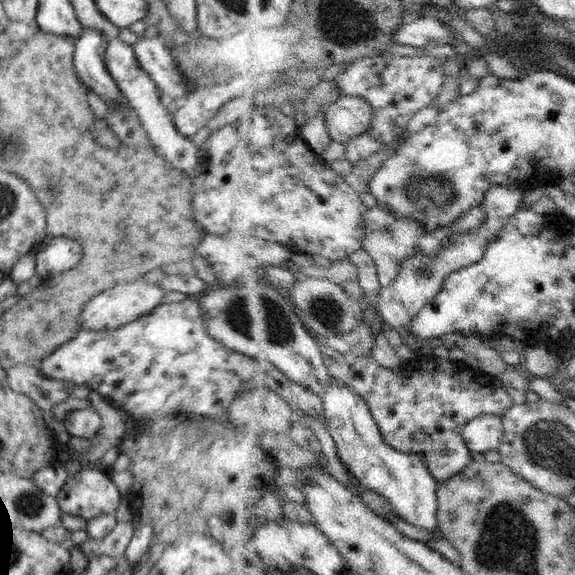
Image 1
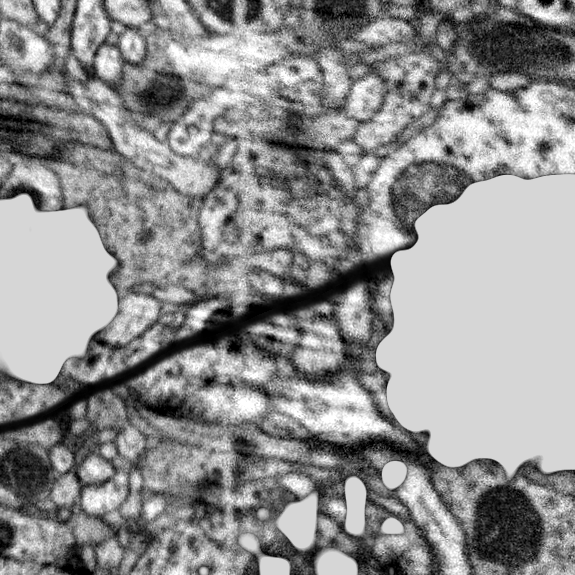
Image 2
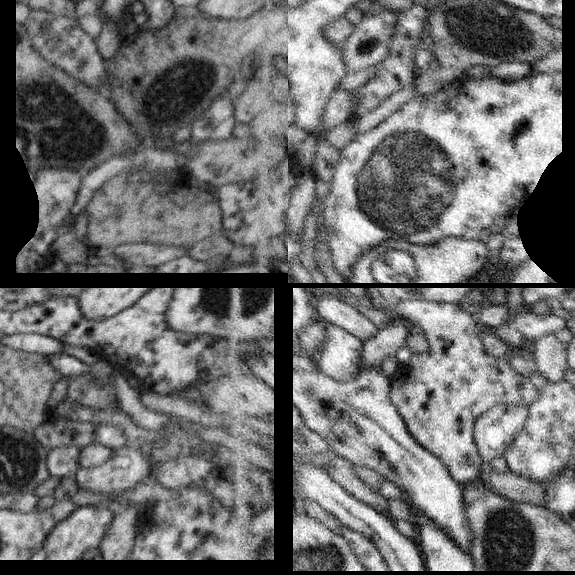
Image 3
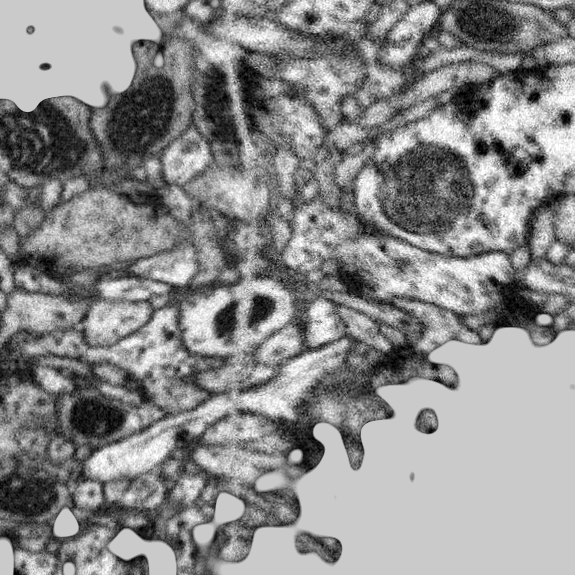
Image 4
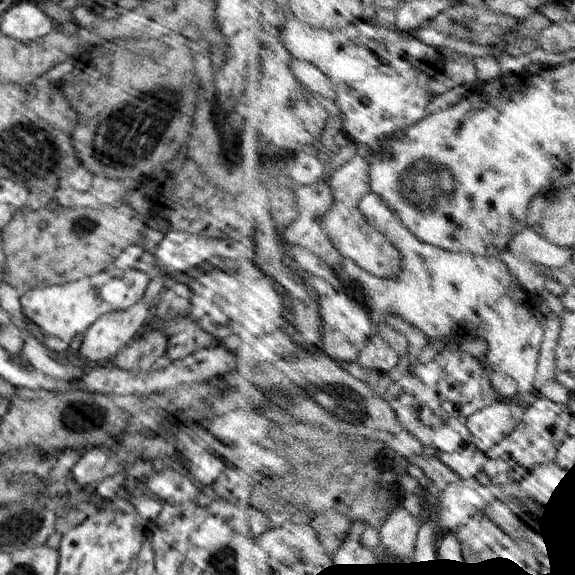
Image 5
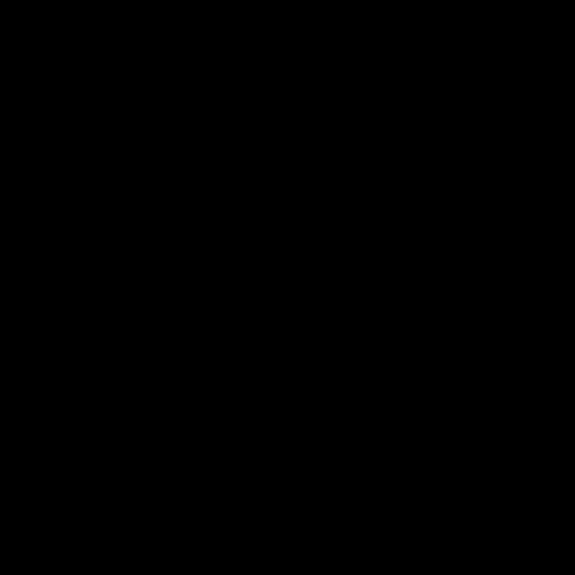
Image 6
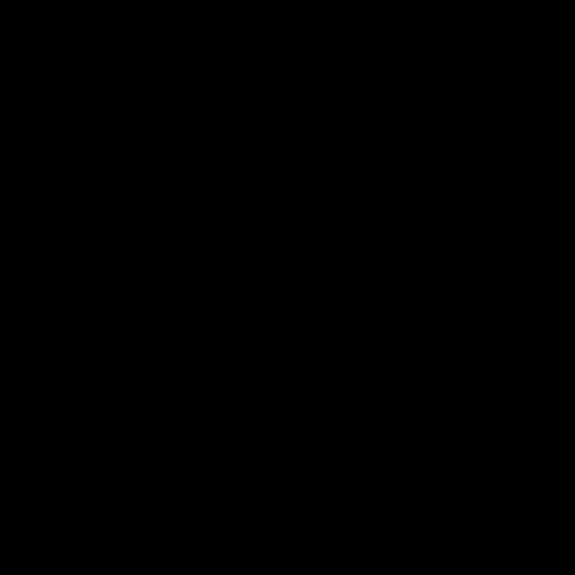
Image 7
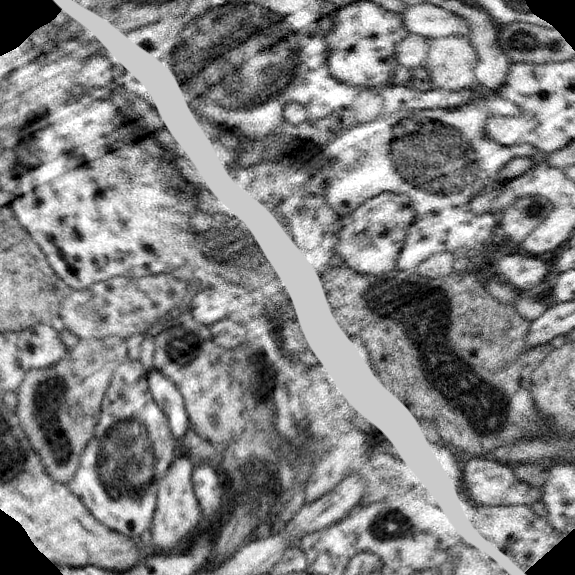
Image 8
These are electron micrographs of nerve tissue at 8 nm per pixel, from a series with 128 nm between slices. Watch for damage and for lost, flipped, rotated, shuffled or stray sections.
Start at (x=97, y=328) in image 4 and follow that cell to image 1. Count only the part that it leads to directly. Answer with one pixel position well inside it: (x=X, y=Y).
(x=125, y=303)

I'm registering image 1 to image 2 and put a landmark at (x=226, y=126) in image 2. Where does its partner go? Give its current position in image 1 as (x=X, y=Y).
(x=230, y=117)

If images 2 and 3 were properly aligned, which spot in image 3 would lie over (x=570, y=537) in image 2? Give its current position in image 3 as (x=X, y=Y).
(x=565, y=556)

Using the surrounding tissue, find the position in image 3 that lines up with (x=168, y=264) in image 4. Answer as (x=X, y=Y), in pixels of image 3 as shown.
(x=188, y=243)

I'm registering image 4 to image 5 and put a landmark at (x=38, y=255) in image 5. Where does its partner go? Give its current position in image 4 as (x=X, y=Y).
(x=34, y=245)

